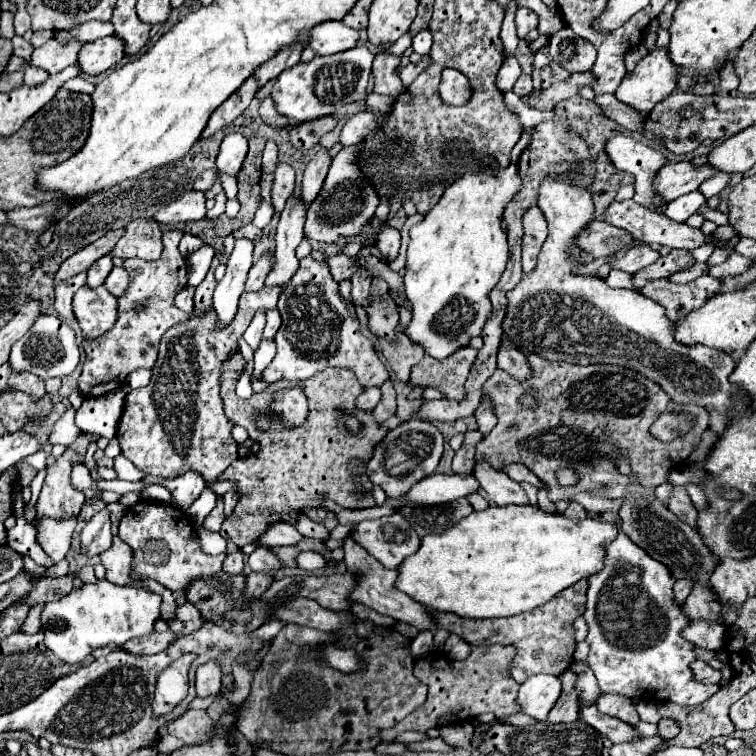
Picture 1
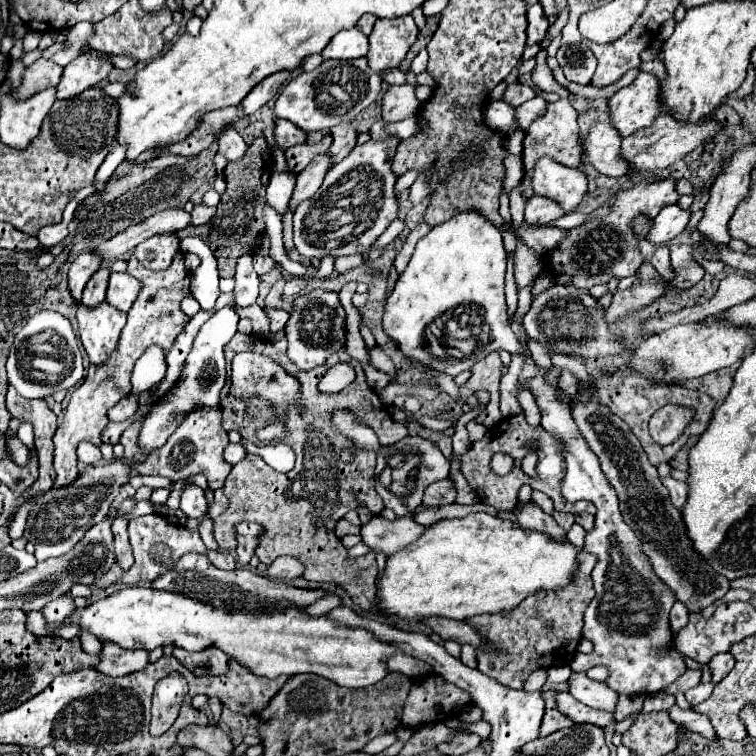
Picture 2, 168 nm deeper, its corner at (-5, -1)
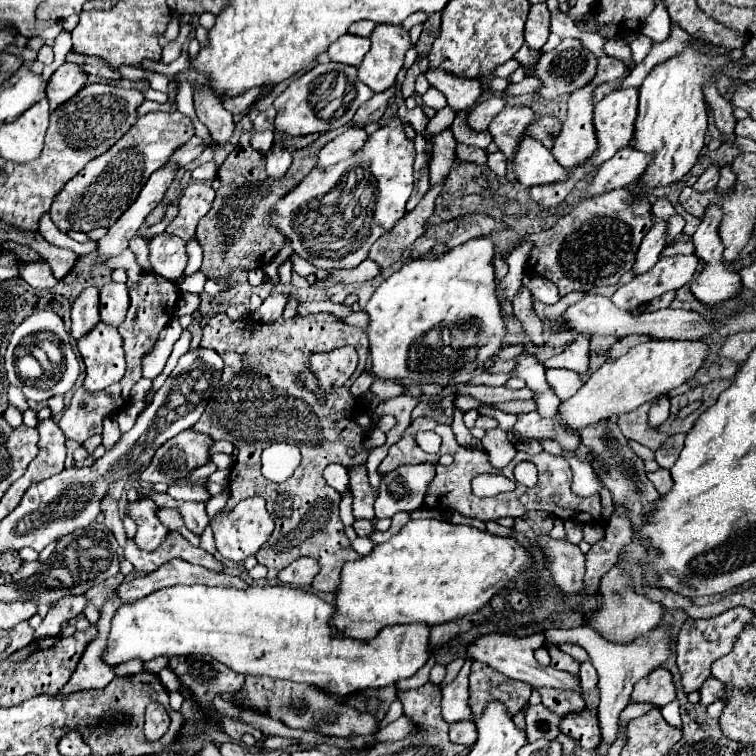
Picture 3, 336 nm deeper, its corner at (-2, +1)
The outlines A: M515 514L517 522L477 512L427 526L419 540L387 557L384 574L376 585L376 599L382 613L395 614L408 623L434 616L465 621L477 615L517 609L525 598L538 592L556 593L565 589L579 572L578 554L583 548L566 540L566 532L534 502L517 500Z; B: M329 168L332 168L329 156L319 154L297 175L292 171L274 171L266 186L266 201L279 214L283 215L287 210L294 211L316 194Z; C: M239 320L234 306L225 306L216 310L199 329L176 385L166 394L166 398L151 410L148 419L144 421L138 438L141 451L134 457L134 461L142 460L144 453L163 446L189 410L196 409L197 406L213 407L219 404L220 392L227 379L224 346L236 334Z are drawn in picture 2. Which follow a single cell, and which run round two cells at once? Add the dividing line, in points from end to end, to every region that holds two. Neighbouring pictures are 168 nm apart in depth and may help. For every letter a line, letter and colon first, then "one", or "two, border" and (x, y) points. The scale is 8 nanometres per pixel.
A: two, border (516, 522), (526, 529), (539, 529), (556, 539), (565, 540)
B: two, border (296, 175), (288, 202), (288, 209)
C: one

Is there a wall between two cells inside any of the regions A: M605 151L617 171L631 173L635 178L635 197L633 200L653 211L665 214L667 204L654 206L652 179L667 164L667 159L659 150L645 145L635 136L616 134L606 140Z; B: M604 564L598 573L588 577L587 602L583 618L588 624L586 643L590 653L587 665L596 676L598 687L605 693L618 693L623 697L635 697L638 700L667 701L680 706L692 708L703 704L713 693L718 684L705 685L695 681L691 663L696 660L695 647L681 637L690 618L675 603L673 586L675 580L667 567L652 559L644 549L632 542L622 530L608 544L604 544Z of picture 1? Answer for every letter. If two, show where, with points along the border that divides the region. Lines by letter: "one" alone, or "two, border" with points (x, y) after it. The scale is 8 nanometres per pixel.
A: one
B: one

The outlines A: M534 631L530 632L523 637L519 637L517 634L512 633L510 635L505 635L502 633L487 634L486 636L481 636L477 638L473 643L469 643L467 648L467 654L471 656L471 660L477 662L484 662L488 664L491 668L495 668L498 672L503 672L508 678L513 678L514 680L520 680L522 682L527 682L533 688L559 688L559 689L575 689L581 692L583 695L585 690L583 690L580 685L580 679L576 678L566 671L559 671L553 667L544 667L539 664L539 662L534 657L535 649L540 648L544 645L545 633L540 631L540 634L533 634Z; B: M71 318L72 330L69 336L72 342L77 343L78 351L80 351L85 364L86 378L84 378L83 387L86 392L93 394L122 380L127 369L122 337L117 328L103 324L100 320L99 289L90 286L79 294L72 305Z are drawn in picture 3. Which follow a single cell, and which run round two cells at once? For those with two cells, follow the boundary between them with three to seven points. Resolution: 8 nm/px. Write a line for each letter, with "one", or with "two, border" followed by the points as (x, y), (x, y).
A: one
B: two, border (100, 321), (87, 332), (75, 342)

